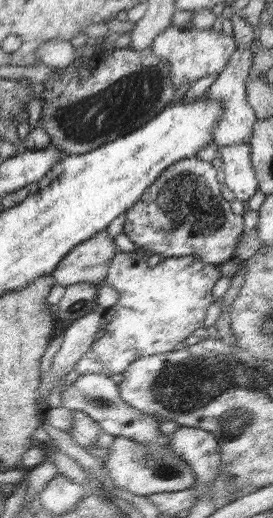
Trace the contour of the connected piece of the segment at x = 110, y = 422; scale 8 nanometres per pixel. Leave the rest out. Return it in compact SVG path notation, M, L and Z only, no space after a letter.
M81 375L61 395L61 407L73 411L83 411L97 423L100 423L104 433L110 433L115 437L126 437L127 439L137 441L142 445L150 447L169 447L169 437L163 434L159 429L159 419L147 413L141 413L139 409L131 407L120 397L120 390L117 383L105 375Z

